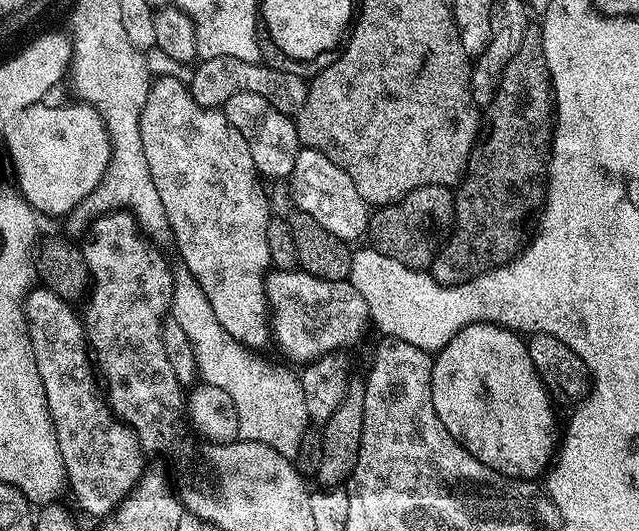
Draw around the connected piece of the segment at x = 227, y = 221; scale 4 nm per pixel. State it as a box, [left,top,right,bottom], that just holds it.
[140,75,272,347]

